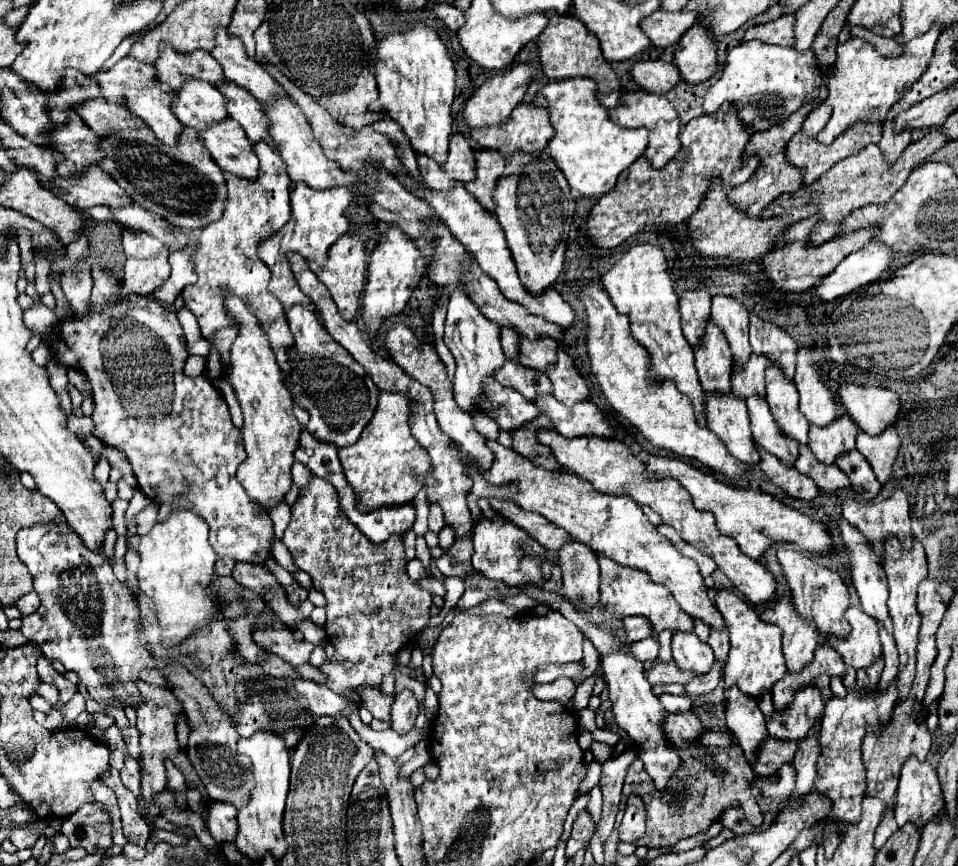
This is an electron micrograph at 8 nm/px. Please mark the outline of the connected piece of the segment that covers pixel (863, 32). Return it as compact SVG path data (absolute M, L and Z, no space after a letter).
M850 25L850 28L853 36L865 38L867 42L871 42L882 56L895 57L899 56L902 52L898 43L893 38L883 38L882 36L876 35L863 27Z

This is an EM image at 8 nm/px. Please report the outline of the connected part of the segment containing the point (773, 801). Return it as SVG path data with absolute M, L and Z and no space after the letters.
M783 764L779 772L771 776L757 776L751 782L751 794L757 800L759 808L765 812L763 828L769 828L769 824L773 822L773 814L777 812L777 804L781 804L781 800L785 800L793 790L795 790L793 764Z

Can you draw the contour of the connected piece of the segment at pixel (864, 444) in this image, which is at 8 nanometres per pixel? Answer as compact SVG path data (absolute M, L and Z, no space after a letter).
M889 426L885 432L877 436L869 436L867 432L857 432L857 450L865 456L865 460L871 464L877 480L881 484L887 482L891 476L891 466L897 458L899 438L893 426Z

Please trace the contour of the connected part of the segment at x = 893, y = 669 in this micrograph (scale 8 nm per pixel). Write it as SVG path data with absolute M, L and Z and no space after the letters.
M879 624L879 636L881 636L881 644L883 644L883 660L885 660L885 668L879 680L879 688L887 688L887 684L891 684L891 680L897 676L899 672L899 654L897 654L897 646L893 636L881 628Z

